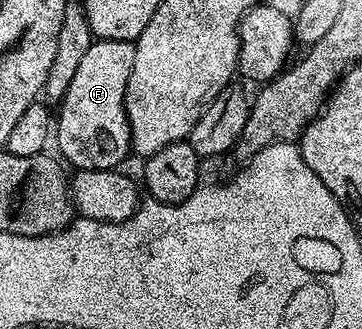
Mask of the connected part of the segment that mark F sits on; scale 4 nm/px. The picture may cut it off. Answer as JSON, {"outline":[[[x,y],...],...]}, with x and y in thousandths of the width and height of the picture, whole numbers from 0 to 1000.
{"outline":[[[271,119],[243,143],[221,207],[199,252],[188,252],[182,286],[171,292],[155,331],[157,462],[177,480],[185,505],[204,502],[207,517],[326,514],[334,489],[348,474],[362,474],[359,377],[348,359],[348,267],[354,228],[365,228],[367,188],[367,125]]]}

